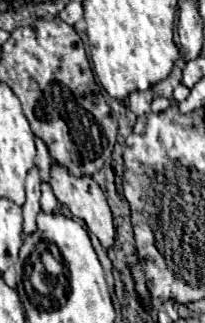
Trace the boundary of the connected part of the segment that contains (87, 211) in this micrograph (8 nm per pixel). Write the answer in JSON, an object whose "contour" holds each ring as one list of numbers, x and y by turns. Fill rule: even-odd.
{"contour":[[51,163,49,183,51,183,51,187,53,187,55,197,71,211,71,215,73,215,75,219,81,219,81,221,87,225,87,229,99,237,99,241,101,241,101,245,103,245,105,249,111,249,113,237,115,237,113,217,111,217,111,209,109,209,109,205,107,205,107,199,105,199,101,187,93,181,93,177,73,175,65,165]]}

